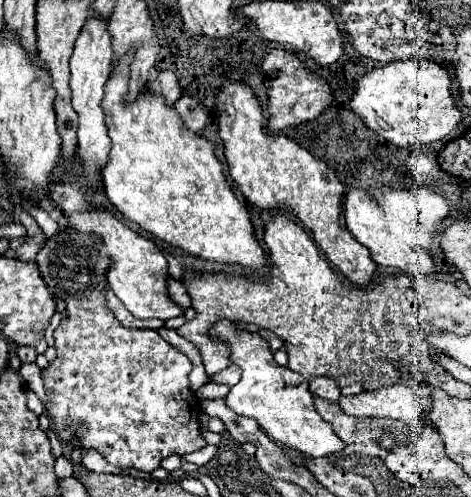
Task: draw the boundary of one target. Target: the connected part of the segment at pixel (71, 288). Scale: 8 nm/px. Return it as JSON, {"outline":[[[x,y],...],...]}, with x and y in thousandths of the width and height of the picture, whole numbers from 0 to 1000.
{"outline":[[[144,459],[115,475],[115,479],[102,479],[98,483],[98,495],[81,507],[81,539],[85,539],[85,551],[106,584],[106,592],[115,592],[119,600],[136,604],[140,608],[140,632],[144,640],[136,648],[127,648],[127,656],[119,660],[115,668],[115,680],[119,680],[119,724],[106,728],[93,744],[89,744],[89,765],[93,765],[93,781],[98,781],[98,793],[106,801],[102,809],[102,833],[110,837],[110,849],[115,849],[115,869],[136,885],[136,889],[157,889],[157,893],[170,893],[170,901],[200,901],[208,905],[234,934],[242,938],[255,938],[263,946],[272,942],[293,942],[293,946],[306,946],[306,950],[323,950],[340,938],[340,926],[361,918],[361,913],[399,913],[399,909],[416,909],[425,901],[437,897],[433,881],[425,877],[425,805],[403,789],[403,773],[399,773],[399,753],[408,744],[408,728],[403,720],[382,708],[378,700],[369,700],[365,692],[357,692],[352,684],[344,684],[335,676],[331,664],[280,664],[280,660],[263,660],[251,640],[234,628],[234,620],[225,616],[225,563],[221,563],[221,531],[229,531],[229,523],[212,523],[204,515],[204,507],[195,507],[195,491],[187,491],[187,483],[204,483],[200,475],[161,475],[161,467],[144,467]]]}

